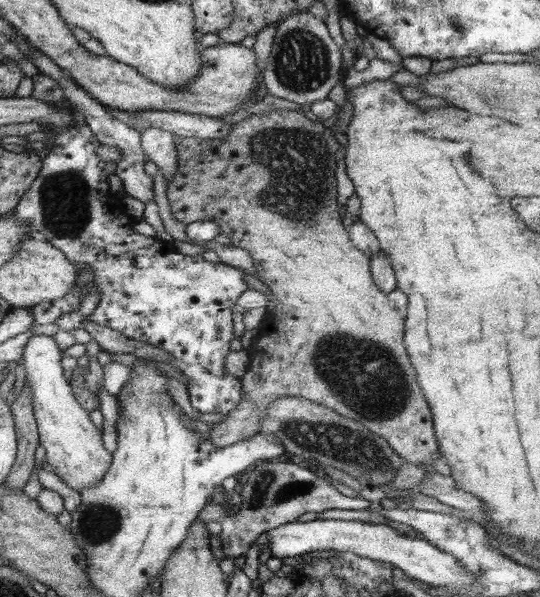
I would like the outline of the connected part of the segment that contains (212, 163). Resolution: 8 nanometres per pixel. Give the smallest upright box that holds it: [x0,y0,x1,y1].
[166,109,443,474]

